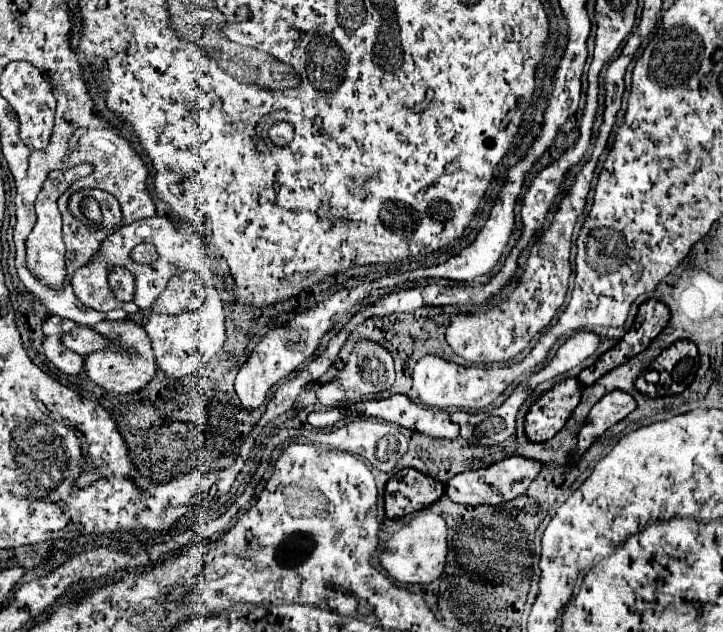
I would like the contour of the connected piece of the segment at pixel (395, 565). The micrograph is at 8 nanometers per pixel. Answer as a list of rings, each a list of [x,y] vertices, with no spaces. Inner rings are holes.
[[[419,511],[409,525],[393,533],[393,537],[387,541],[385,553],[379,555],[379,561],[395,581],[403,585],[425,585],[437,581],[443,575],[447,553],[449,553],[449,539],[445,519],[431,511]]]

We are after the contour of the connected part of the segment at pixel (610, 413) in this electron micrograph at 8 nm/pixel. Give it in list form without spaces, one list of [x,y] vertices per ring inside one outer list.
[[[623,391],[607,393],[589,411],[587,423],[579,431],[579,445],[577,445],[577,451],[573,451],[573,455],[579,457],[605,429],[609,429],[617,421],[625,419],[635,407],[637,407],[637,401],[629,393],[623,393]]]

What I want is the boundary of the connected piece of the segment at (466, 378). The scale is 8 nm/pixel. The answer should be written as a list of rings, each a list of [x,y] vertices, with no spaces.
[[[425,355],[417,361],[413,369],[413,387],[421,399],[421,405],[427,409],[443,409],[443,411],[469,411],[477,413],[489,407],[519,375],[519,367],[465,367],[451,361],[445,361],[437,355]]]

